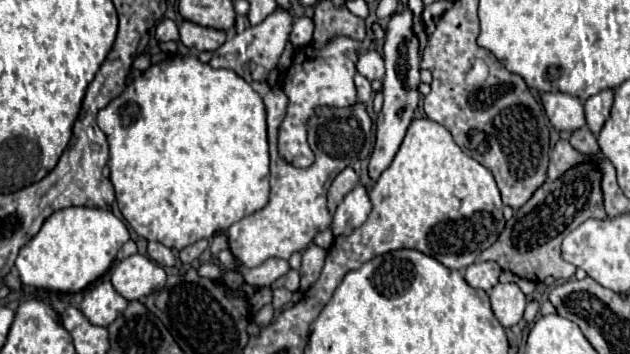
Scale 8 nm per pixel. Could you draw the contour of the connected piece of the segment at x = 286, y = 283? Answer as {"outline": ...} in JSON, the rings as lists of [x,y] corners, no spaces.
{"outline":[[[290,270],[286,276],[278,278],[278,280],[270,286],[270,290],[274,290],[274,288],[288,288],[290,292],[296,292],[296,290],[298,290],[298,282],[300,282],[298,272],[296,272],[296,270]]]}

